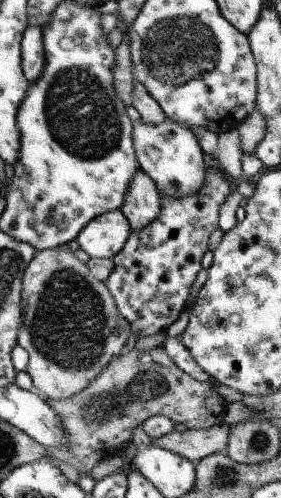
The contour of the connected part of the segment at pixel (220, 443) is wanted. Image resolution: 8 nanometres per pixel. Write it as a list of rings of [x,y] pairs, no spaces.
[[[225,422],[213,425],[210,429],[186,429],[173,431],[161,438],[151,439],[159,448],[178,453],[195,464],[206,456],[220,453],[227,448],[230,425]]]

